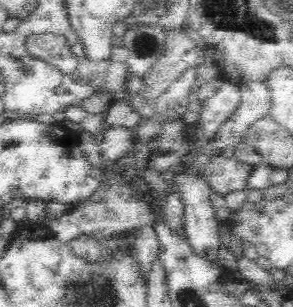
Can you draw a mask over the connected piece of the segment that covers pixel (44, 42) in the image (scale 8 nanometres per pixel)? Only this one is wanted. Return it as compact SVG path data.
M48 32L30 35L26 38L24 46L34 58L47 62L51 69L58 69L64 74L72 74L78 66L77 56L71 51L63 34Z

